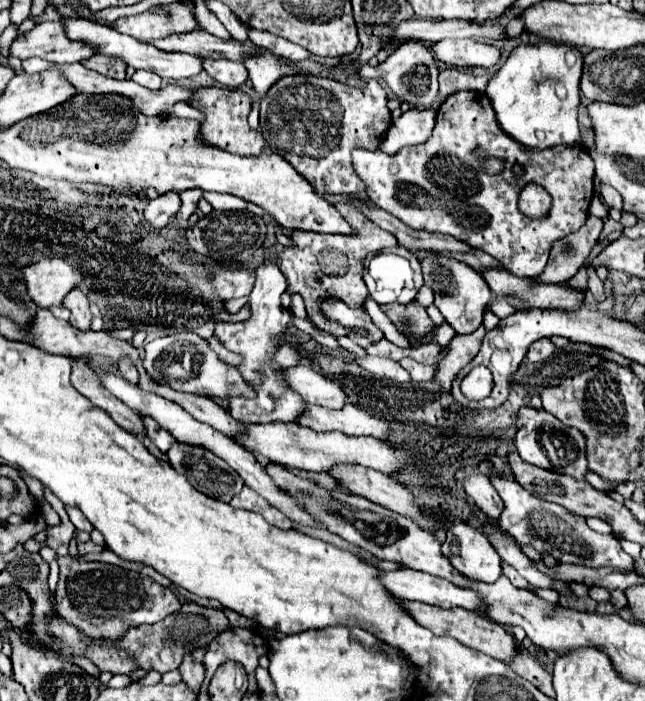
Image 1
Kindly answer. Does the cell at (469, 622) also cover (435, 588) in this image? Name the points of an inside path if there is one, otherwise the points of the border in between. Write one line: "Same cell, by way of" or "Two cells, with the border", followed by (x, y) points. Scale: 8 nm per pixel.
Two cells, with the border (395, 598), (421, 601), (422, 603), (437, 605), (438, 607), (443, 607), (444, 609), (449, 609), (452, 607), (463, 607), (465, 610), (481, 613)

